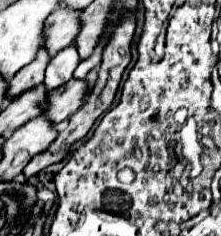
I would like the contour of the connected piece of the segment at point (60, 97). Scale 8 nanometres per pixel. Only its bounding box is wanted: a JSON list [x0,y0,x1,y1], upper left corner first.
[44,80,86,124]

